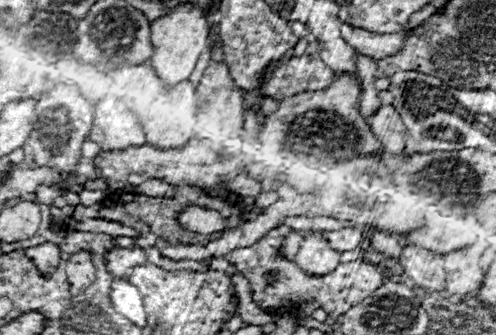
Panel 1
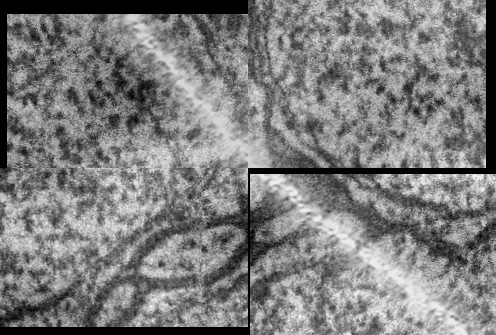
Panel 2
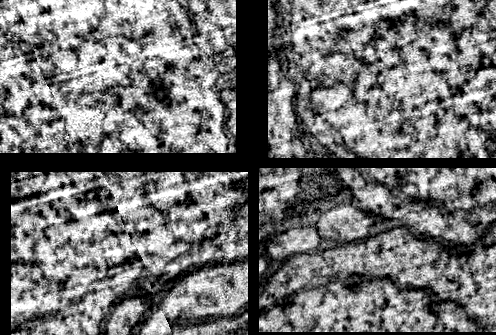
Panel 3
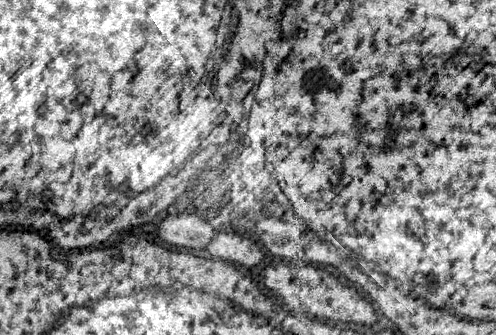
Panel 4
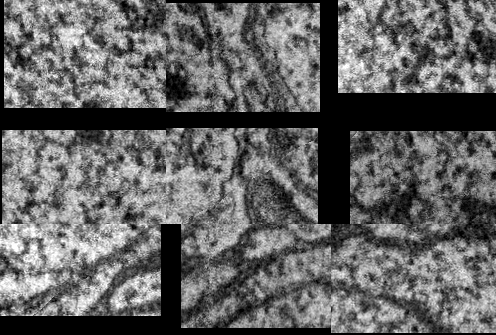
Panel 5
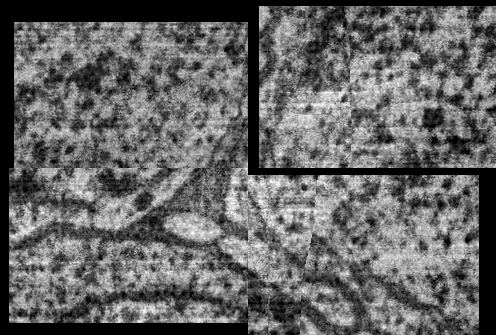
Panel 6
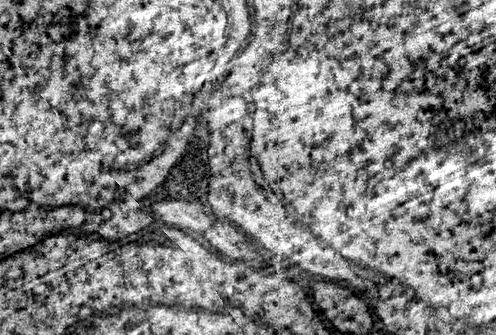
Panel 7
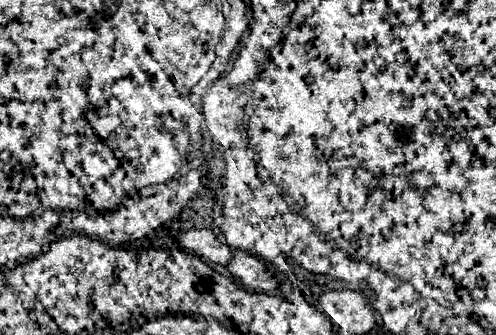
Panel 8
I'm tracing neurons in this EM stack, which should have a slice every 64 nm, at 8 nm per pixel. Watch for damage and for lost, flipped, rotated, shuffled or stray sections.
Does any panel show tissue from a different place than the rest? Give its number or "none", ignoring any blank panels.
1

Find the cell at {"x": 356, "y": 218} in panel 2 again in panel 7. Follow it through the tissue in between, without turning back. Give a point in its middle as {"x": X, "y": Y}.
{"x": 182, "y": 215}

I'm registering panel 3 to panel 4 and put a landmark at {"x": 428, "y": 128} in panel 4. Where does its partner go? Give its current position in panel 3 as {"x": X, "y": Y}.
{"x": 36, "y": 114}

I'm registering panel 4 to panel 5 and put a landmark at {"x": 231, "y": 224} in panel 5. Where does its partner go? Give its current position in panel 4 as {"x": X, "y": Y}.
{"x": 276, "y": 233}

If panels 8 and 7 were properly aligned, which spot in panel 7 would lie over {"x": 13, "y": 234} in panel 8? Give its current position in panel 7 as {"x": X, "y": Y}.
{"x": 11, "y": 228}

